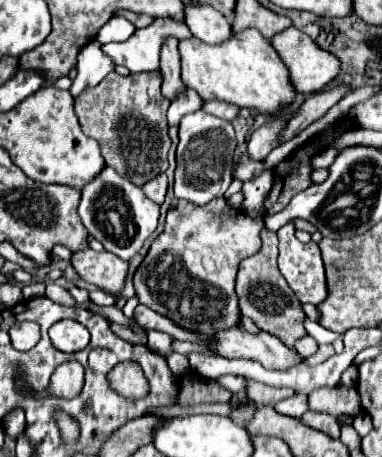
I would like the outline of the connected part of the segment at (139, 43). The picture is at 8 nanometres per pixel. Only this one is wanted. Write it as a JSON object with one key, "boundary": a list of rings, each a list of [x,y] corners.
{"boundary":[[[156,19],[150,27],[134,31],[126,43],[106,43],[102,45],[102,51],[106,51],[106,55],[110,55],[116,65],[124,65],[132,73],[158,71],[160,45],[170,36],[181,41],[192,37],[192,34],[183,22]]]}

